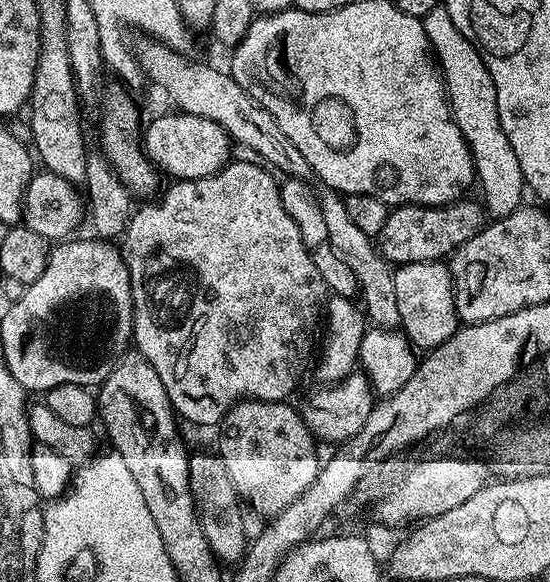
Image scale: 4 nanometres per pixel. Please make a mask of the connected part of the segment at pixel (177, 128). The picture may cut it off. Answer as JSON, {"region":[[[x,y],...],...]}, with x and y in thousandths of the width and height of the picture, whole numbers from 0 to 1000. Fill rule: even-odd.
{"region":[[[313,194],[278,204],[269,216],[265,211],[256,230],[260,258],[284,294],[298,301],[304,297],[305,308],[342,313],[387,302],[422,277],[424,244],[402,213],[373,204],[371,199]]]}

